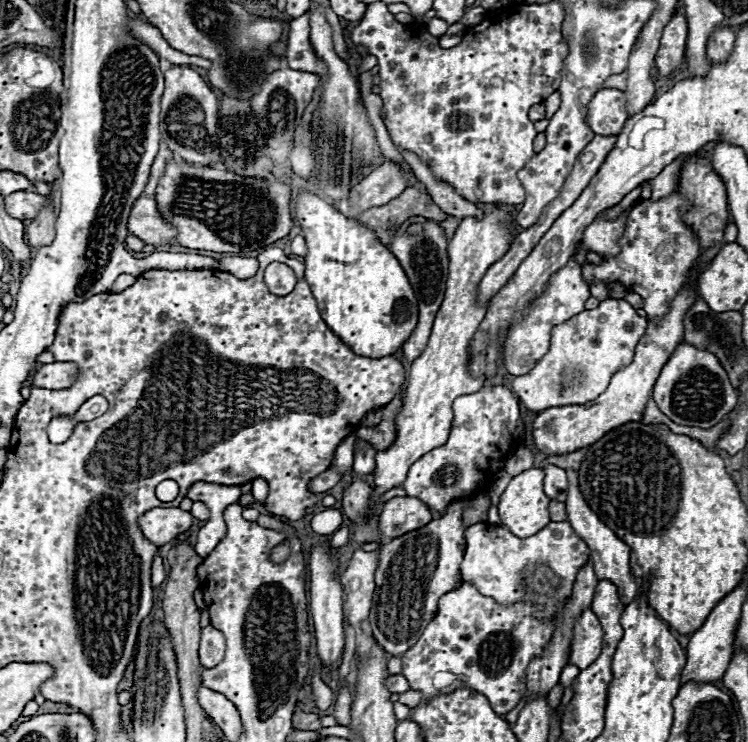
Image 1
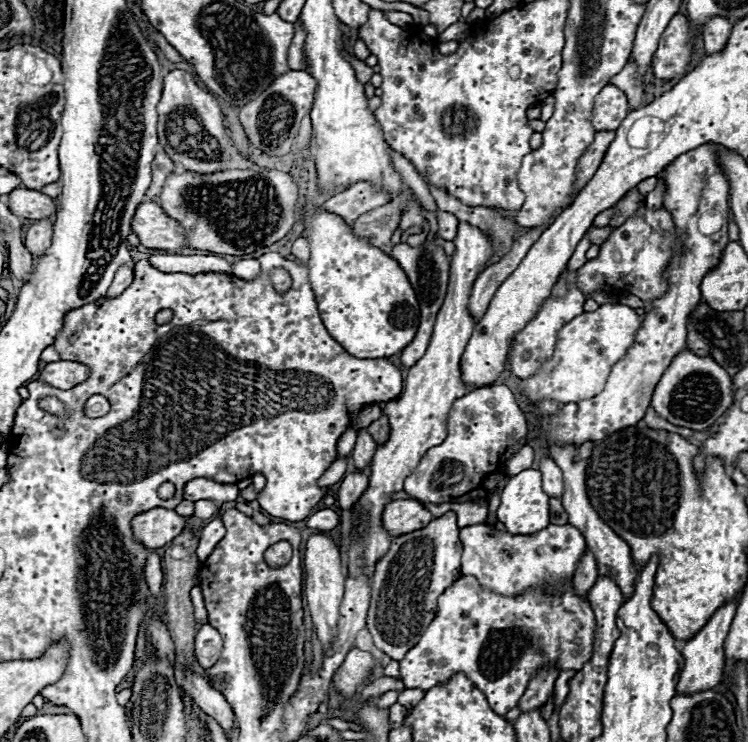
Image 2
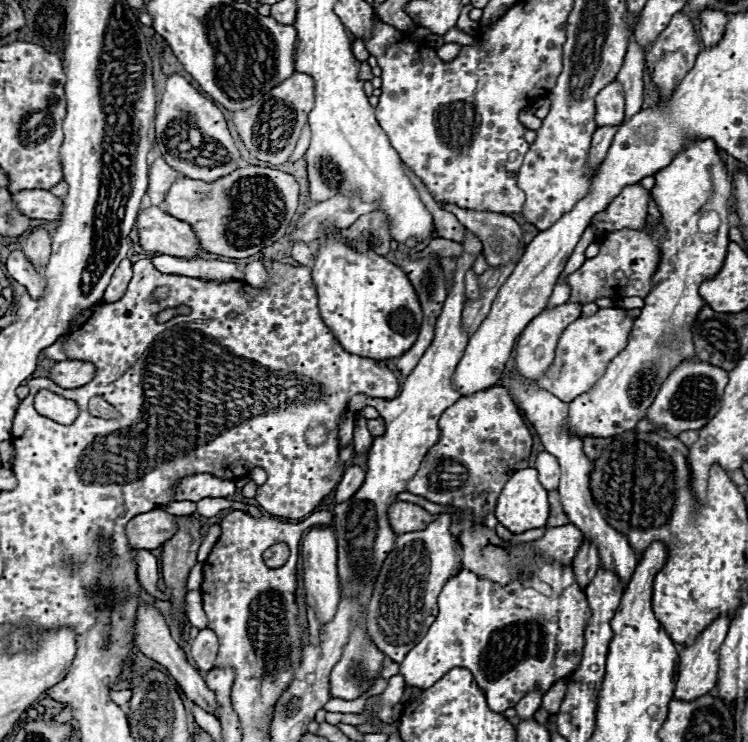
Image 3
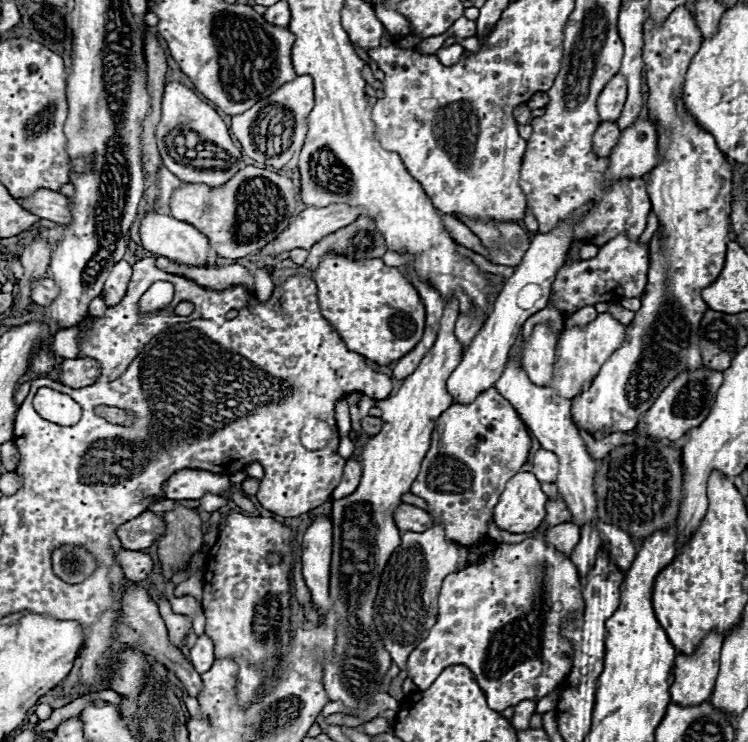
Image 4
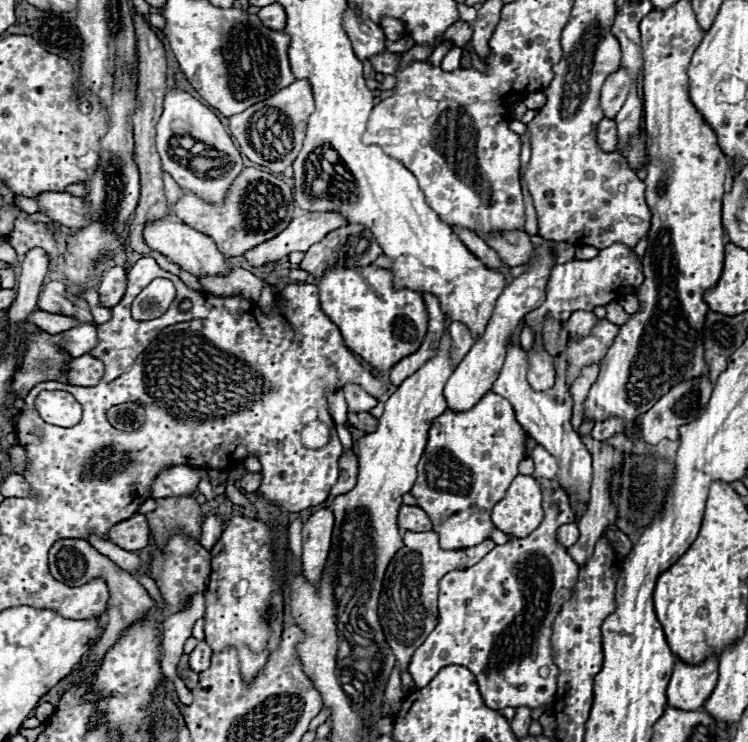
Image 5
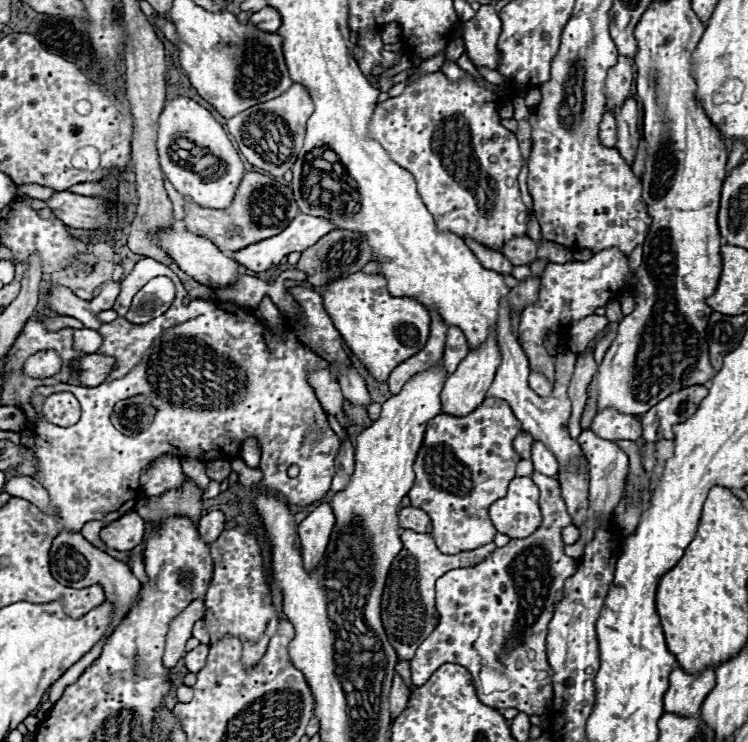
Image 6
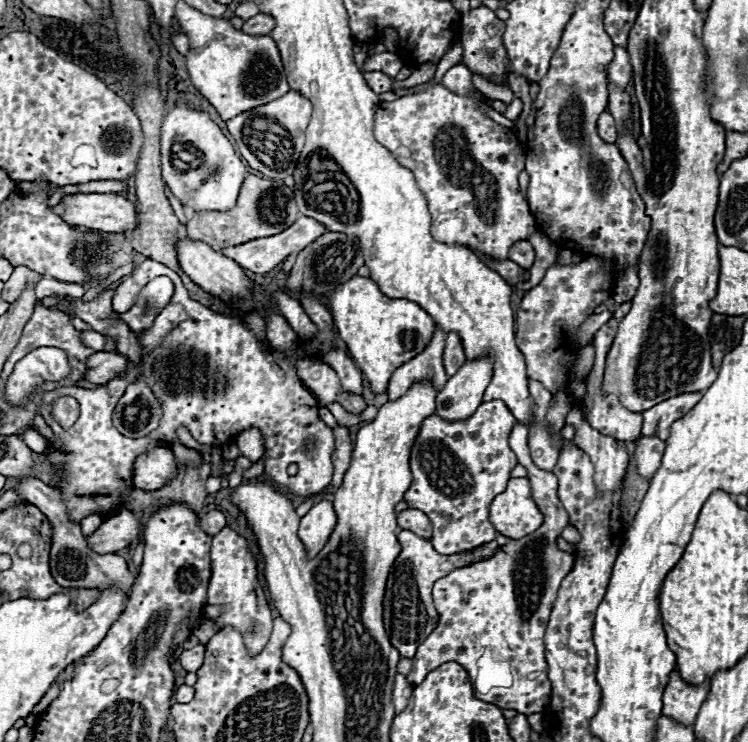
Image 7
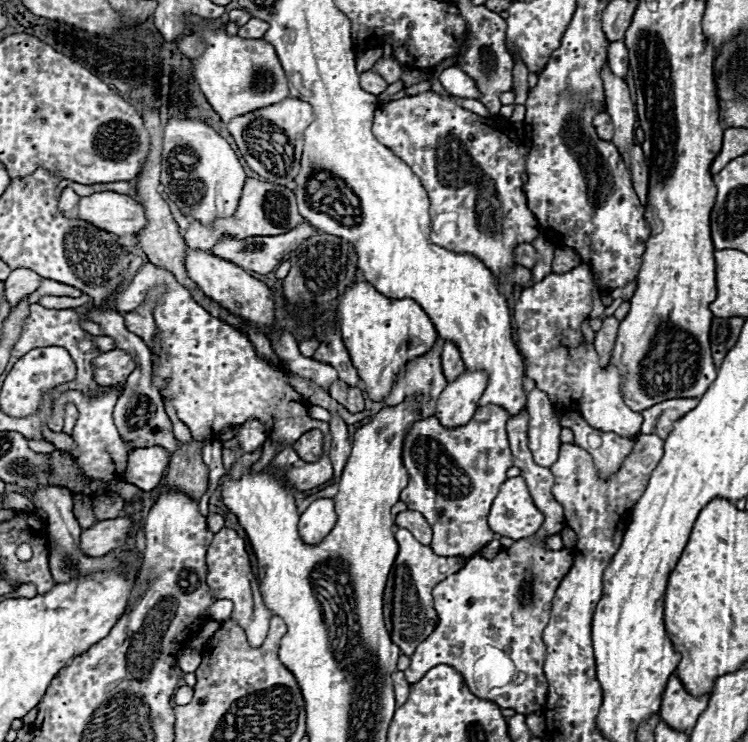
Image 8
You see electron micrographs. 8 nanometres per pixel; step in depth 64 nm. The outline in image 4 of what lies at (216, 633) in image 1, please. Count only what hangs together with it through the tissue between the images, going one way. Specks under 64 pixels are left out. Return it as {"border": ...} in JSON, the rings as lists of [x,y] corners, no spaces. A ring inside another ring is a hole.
{"border":[[[206,634],[198,636],[196,644],[190,650],[190,660],[192,660],[194,668],[200,674],[204,674],[204,672],[210,670],[210,666],[214,662],[214,642],[212,642],[210,636],[206,636]]]}

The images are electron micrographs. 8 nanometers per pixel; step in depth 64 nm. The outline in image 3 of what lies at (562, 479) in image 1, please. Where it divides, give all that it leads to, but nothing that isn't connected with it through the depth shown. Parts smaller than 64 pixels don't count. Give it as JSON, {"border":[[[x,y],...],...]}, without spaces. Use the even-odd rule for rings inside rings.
{"border":[[[540,452],[536,458],[536,470],[538,470],[540,482],[546,490],[558,490],[560,470],[558,470],[558,462],[556,462],[556,458],[552,458],[552,454]]]}

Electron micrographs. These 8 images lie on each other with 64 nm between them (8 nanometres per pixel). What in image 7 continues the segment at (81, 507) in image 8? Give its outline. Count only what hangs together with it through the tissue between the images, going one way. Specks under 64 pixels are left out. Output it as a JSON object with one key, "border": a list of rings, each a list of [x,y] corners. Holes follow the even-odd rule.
{"border":[[[88,516],[88,518],[84,518],[82,520],[82,534],[84,536],[90,536],[90,534],[94,534],[98,528],[100,528],[100,522],[104,522],[100,516]]]}

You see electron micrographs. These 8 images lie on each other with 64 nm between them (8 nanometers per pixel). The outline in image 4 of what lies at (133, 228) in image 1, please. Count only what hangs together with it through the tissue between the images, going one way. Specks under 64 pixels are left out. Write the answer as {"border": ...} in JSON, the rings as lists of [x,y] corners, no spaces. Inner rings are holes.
{"border":[[[148,212],[142,222],[140,222],[140,238],[142,238],[142,248],[150,250],[158,256],[166,256],[174,262],[188,264],[188,266],[214,266],[216,264],[216,252],[208,246],[208,240],[188,222],[176,220],[168,214],[160,212]]]}

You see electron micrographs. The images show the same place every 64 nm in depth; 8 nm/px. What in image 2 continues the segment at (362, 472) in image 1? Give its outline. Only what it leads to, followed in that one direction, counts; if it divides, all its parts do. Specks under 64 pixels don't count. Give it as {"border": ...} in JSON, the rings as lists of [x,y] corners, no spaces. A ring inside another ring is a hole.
{"border":[[[362,428],[358,432],[358,440],[356,440],[356,446],[352,450],[352,458],[354,458],[354,466],[356,470],[364,470],[372,464],[372,456],[376,452],[376,442],[366,434],[366,430]]]}

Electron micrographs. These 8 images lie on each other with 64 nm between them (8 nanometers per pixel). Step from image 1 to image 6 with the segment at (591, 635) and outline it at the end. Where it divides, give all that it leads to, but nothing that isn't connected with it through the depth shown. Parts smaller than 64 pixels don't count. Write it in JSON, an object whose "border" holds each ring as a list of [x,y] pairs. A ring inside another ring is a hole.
{"border":[[[534,472],[532,480],[540,488],[540,510],[542,510],[542,524],[536,532],[528,538],[512,538],[506,546],[496,548],[490,556],[486,556],[480,564],[470,568],[456,568],[446,572],[442,578],[436,580],[436,610],[440,614],[438,626],[434,632],[420,644],[416,656],[410,660],[412,668],[412,682],[414,686],[422,686],[428,678],[442,666],[442,664],[460,664],[472,672],[476,678],[476,688],[480,690],[480,672],[482,666],[492,666],[498,672],[506,672],[510,678],[510,688],[502,692],[494,692],[492,696],[478,694],[478,698],[490,708],[516,708],[524,710],[526,714],[542,716],[552,706],[552,674],[554,670],[546,658],[546,634],[548,624],[554,616],[556,604],[564,598],[564,582],[576,572],[578,564],[570,556],[564,554],[562,542],[562,528],[572,524],[570,514],[566,512],[566,502],[560,494],[560,484],[556,478],[548,478],[544,474]]]}

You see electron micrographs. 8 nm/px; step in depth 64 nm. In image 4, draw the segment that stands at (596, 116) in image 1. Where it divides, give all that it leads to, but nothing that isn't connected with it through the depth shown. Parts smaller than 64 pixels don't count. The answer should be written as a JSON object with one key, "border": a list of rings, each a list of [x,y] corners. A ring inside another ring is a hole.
{"border":[[[616,74],[604,86],[604,90],[598,96],[598,118],[600,118],[600,122],[616,122],[620,118],[624,100],[626,100],[624,78],[620,78],[620,74]]]}

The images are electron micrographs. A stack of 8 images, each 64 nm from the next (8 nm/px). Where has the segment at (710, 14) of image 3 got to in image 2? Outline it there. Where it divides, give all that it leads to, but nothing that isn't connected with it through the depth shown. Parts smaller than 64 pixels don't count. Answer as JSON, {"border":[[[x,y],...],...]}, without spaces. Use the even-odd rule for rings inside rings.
{"border":[[[712,18],[712,22],[708,22],[708,26],[704,26],[702,32],[706,54],[722,52],[730,34],[732,34],[732,24],[726,18]]]}

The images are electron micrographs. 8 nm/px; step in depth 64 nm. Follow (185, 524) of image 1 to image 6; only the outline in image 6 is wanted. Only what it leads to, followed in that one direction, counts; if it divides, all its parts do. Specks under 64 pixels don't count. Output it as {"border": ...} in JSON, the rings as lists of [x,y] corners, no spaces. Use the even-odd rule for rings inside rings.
{"border":[[[128,512],[124,514],[124,518],[118,518],[110,526],[102,528],[100,538],[106,542],[108,548],[130,552],[144,542],[144,530],[144,520],[136,512]]]}

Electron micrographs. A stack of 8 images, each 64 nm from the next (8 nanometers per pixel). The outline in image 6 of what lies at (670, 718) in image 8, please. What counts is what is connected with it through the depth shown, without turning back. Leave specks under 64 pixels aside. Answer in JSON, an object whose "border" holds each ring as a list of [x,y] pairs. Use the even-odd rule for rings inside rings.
{"border":[[[674,668],[670,674],[670,688],[664,694],[664,710],[682,716],[698,714],[704,698],[714,686],[714,668],[706,668],[698,674],[688,674],[682,668]]]}

